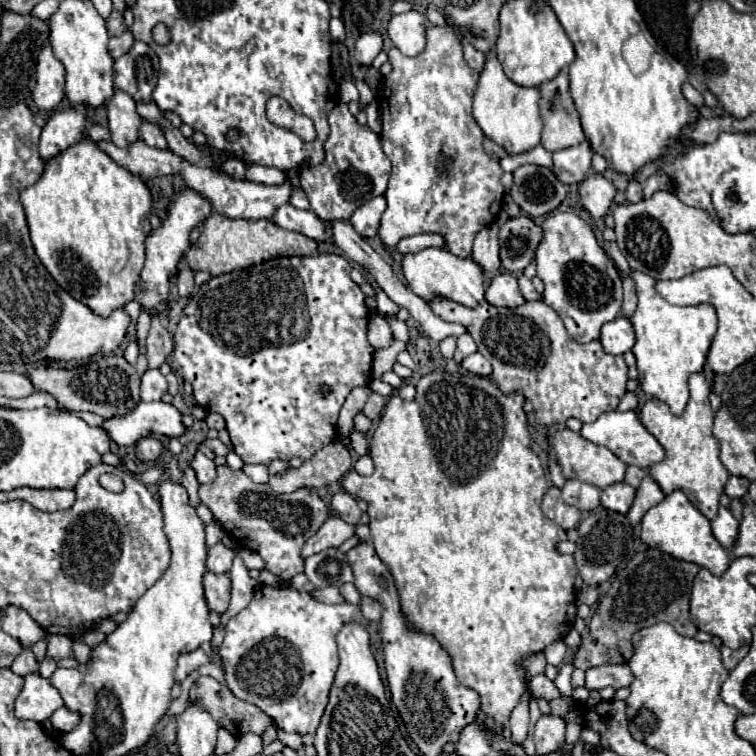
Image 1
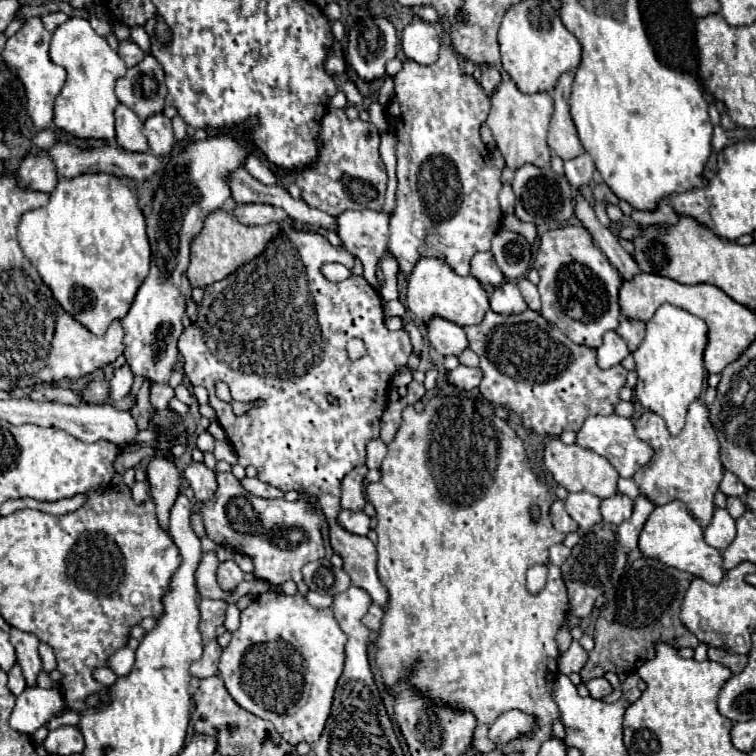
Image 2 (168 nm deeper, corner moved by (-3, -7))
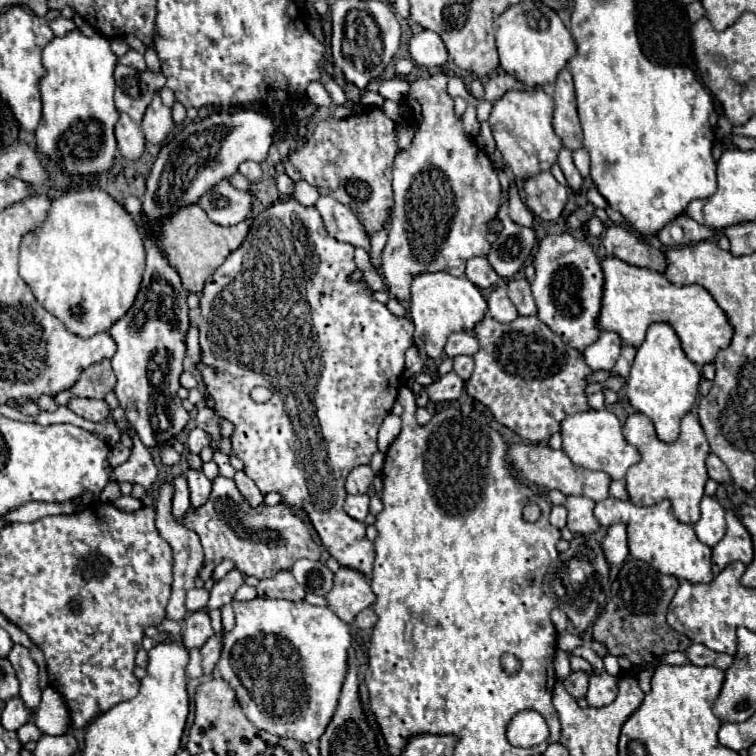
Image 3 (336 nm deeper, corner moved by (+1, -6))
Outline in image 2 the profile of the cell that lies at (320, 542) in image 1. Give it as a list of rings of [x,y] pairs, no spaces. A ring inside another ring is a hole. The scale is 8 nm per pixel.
[[[341,510],[339,514],[339,522],[345,530],[353,532],[353,534],[361,534],[365,536],[369,532],[369,516],[363,510]]]

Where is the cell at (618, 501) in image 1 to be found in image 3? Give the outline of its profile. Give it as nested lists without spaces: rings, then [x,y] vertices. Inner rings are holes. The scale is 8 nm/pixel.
[[[607,497],[607,499],[603,499],[603,501],[599,501],[595,505],[595,517],[605,527],[609,527],[613,523],[621,523],[621,521],[627,523],[629,553],[635,555],[635,557],[647,555],[647,559],[641,559],[641,561],[651,563],[657,571],[661,571],[665,575],[675,575],[677,579],[685,579],[685,581],[691,581],[691,583],[711,583],[711,579],[713,579],[713,573],[711,573],[711,549],[697,539],[695,531],[689,525],[677,521],[669,501],[661,501],[657,505],[651,505],[651,507],[639,507],[639,505],[631,503],[631,501],[621,501],[621,499],[615,499],[615,497]]]

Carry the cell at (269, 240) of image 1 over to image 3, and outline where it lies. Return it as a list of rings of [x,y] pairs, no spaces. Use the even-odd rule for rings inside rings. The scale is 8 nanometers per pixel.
[[[199,205],[185,207],[185,209],[177,211],[177,215],[171,215],[159,227],[161,247],[169,255],[171,267],[181,275],[183,287],[191,293],[201,293],[205,281],[223,265],[223,261],[229,257],[229,253],[233,253],[235,249],[241,247],[241,243],[249,235],[251,223],[253,223],[251,219],[245,219],[233,227],[217,225],[209,219],[209,215]]]

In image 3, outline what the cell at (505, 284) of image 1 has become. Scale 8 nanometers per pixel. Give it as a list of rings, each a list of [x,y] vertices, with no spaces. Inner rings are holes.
[[[495,287],[493,293],[487,299],[489,303],[489,313],[493,319],[497,319],[499,323],[511,323],[513,319],[519,317],[515,305],[511,303],[511,299],[507,297],[507,287]]]

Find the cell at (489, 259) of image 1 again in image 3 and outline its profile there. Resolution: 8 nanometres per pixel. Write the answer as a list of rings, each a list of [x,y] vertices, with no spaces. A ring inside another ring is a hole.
[[[473,257],[467,261],[467,279],[479,289],[487,289],[499,281],[499,275],[493,271],[487,257]]]

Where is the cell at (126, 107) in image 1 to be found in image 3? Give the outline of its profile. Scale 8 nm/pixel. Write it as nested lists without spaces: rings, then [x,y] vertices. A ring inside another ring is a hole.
[[[125,113],[119,115],[119,121],[115,125],[115,137],[117,137],[117,149],[127,159],[139,159],[145,149],[145,135],[141,133],[139,125]]]

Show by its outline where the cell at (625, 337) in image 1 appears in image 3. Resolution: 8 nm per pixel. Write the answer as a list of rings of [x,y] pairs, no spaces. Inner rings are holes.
[[[603,331],[599,339],[583,351],[587,365],[593,371],[611,371],[621,351],[621,337],[611,331]]]

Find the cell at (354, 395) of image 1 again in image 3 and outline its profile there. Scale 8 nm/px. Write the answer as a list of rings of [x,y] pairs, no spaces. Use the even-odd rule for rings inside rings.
[[[369,465],[355,467],[355,469],[349,473],[347,481],[345,481],[345,491],[347,491],[349,495],[357,495],[357,493],[363,495],[363,493],[367,493],[373,477],[375,477],[375,473],[371,471]]]

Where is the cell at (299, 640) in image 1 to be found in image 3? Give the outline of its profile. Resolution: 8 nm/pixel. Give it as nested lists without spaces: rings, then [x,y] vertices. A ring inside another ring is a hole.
[[[255,597],[251,601],[233,601],[235,629],[223,635],[223,653],[217,671],[231,685],[245,715],[263,731],[277,737],[289,737],[299,743],[317,743],[337,707],[341,683],[347,673],[347,651],[351,631],[329,607],[315,607],[307,601],[287,601]]]

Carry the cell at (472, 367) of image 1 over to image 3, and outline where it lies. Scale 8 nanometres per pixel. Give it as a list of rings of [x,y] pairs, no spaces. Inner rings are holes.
[[[451,371],[447,375],[441,375],[435,383],[431,383],[427,387],[427,393],[429,393],[431,401],[441,403],[441,401],[455,401],[455,399],[459,399],[463,389],[465,389],[465,381],[455,371]]]

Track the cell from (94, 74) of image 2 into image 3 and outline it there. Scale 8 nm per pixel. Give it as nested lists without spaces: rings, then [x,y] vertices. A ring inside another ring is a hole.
[[[79,29],[63,37],[55,37],[43,51],[47,75],[41,79],[43,117],[35,129],[37,149],[55,159],[71,175],[103,173],[113,165],[117,151],[113,127],[119,119],[113,91],[113,69],[117,55],[111,51],[111,41],[103,35],[85,37]]]

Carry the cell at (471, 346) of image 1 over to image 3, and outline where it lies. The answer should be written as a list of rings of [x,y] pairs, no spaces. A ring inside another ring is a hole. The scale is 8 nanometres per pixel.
[[[457,355],[455,359],[453,359],[453,371],[457,373],[457,375],[461,375],[463,379],[467,379],[471,373],[473,373],[473,359],[469,357],[469,355]]]

